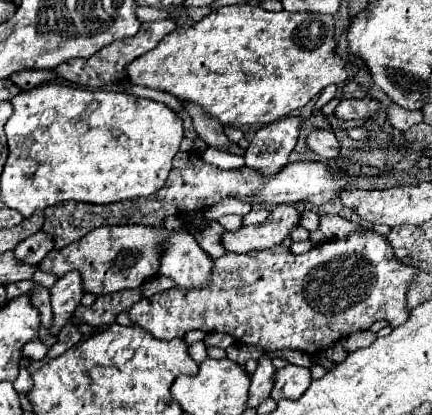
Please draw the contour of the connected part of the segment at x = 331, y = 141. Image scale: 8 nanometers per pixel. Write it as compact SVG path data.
M313 129L307 135L307 149L319 153L323 159L331 159L339 155L339 141L333 129Z

